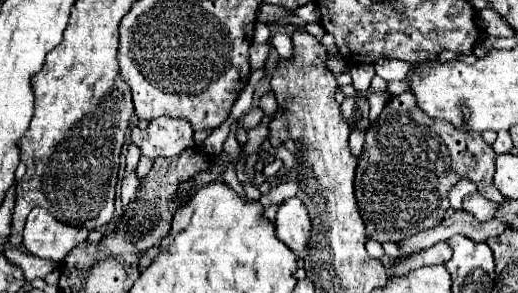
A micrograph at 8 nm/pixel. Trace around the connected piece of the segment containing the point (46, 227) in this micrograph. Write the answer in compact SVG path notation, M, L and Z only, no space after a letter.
M35 207L25 223L23 245L35 257L63 261L63 257L77 243L83 243L87 239L87 235L89 235L87 229L77 229L59 223L47 211Z

